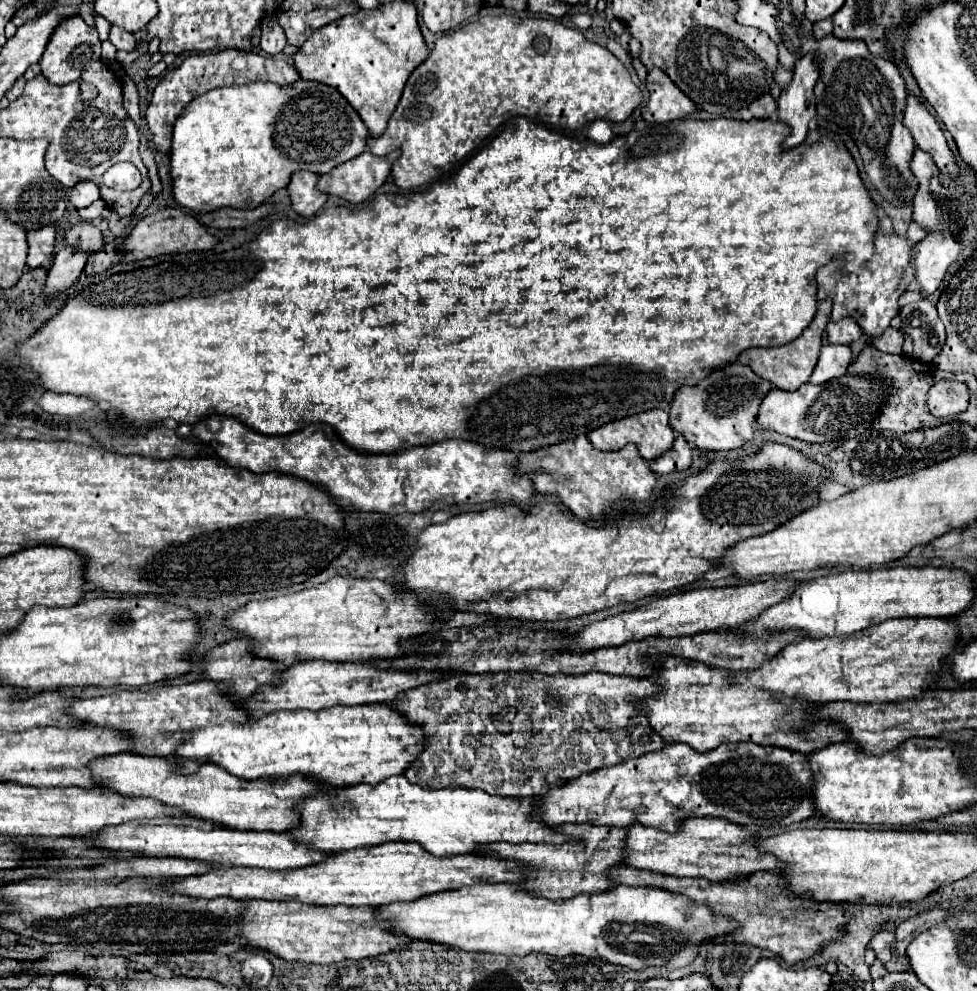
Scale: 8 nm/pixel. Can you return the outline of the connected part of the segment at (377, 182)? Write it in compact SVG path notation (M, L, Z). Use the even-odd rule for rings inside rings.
M365 151L361 157L353 157L351 161L345 161L329 171L329 177L319 175L317 187L329 195L337 195L351 203L361 203L383 185L389 173L391 161L387 157L377 157Z

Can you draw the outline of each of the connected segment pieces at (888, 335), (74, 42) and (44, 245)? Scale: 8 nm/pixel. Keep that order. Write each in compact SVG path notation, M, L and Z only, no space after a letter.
M887 327L887 329L883 331L883 335L881 335L881 337L873 337L871 343L873 343L875 349L879 349L879 351L883 351L883 353L901 353L903 335L901 335L897 329Z
M67 17L65 21L59 23L59 27L55 27L49 43L47 43L47 49L39 61L41 65L41 71L43 75L55 83L55 85L67 85L67 83L73 83L81 77L83 69L87 69L87 65L95 59L101 59L101 41L99 41L99 35L97 35L97 29L87 25L83 21L83 17Z
M45 225L43 229L31 229L27 231L27 243L29 243L29 255L27 265L29 267L49 267L53 259L53 243L55 243L55 225Z

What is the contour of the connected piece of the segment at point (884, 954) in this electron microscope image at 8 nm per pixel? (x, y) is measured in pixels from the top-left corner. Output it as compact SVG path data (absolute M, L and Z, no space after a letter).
M893 931L875 933L875 937L869 941L869 945L877 953L877 959L887 963L885 965L887 971L907 971L907 969L911 969L909 963L907 963L907 957L899 957L899 965L897 965L897 957L893 953L893 945L895 945L895 933Z

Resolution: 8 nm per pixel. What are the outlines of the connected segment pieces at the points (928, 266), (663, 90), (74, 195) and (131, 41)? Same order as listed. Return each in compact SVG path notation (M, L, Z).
M937 231L929 233L919 245L915 245L915 251L917 251L913 259L915 283L921 285L919 293L927 299L939 289L949 267L957 261L961 245L955 237Z
M651 69L647 75L649 103L643 107L643 119L649 123L667 123L683 119L697 111L695 103L659 69Z
M79 181L71 189L67 189L67 197L75 209L89 207L93 201L99 199L99 183L95 181Z
M111 27L111 33L109 33L109 41L117 47L117 49L135 49L137 47L137 41L135 41L135 35L133 33L127 33L119 27Z

